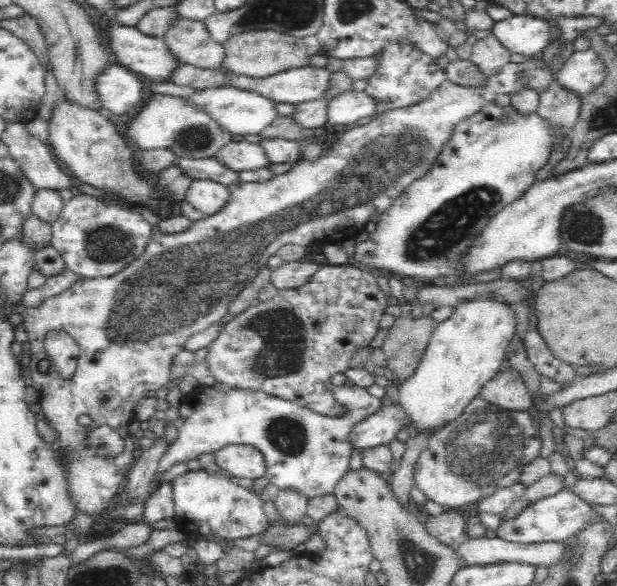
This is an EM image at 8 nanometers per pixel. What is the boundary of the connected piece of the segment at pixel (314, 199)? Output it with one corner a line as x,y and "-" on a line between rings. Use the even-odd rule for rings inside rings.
537,61
526,62
524,64
513,62
507,63
502,67
501,71
496,71
494,74
490,75
488,85
481,90
466,89
447,79
440,83
440,85
424,99
424,102
418,103
418,105
414,105
414,107
386,111
383,115
372,118
368,125
360,125
360,127
352,125
351,127
341,129
342,135
330,145
330,149
322,151
320,159
316,159
316,161
308,161
308,159
303,159
301,157
294,163
294,167
290,167
286,173
274,175
271,179
264,182
241,183
237,180
227,187
229,194
228,201
224,203
224,207
221,207
220,211
217,211
214,215
204,216
199,220
193,221
193,224
186,231
180,233
165,234
160,231
151,233
144,254
140,255
137,259
134,259
131,263
128,263
124,269
120,269
120,271
117,271
114,275
98,277
91,280
85,278
70,286
67,290
63,290
61,293
47,298
37,308
30,308
28,311
24,311
24,307
20,304
20,307
18,307
16,312
22,313
24,316
23,325
28,333
27,341
29,341
31,345
31,362
28,365
31,369
30,375
32,377
30,383
35,386
42,386
39,391
38,399
41,407
40,413
42,414
42,417
44,417
44,421
48,423
48,427
56,433
56,439
54,443
52,443
50,450
54,452
54,458
56,458
56,462
58,462
58,466
60,466
60,470
62,470
64,486
66,486
66,498
68,498
70,504
74,506
74,514
87,513
91,516
98,516
103,509
108,507
108,503
114,499
114,495
116,495
120,483
127,478
127,473
130,471
130,468
135,461
132,456
133,448
132,440
130,438
132,434
128,432
128,426
132,421
132,416
135,414
138,402
145,397
145,392
147,390
156,391
167,384
172,367
172,358
183,349
183,346
189,337
192,337
195,333
203,331
212,324
220,321
220,319
226,315
226,305
230,303
232,297
237,293
240,293
242,287
244,287
247,282
252,281
259,274
261,269
267,267
270,257
278,255
278,251
280,251
281,247
298,246
306,248
313,243
323,243
324,245
336,244
342,243
348,238
356,238
362,231
365,231
366,224
370,221
372,215
384,213
384,211
392,205
393,199
400,196
412,181
423,177
428,172
436,155
439,155
442,145
444,145
451,137
456,123
467,119
470,115
475,115
480,111
480,108
484,106
484,103
489,103
492,99
495,99
497,94
506,93
511,95
514,91
522,89
522,87
533,87
538,91
542,91
551,80
552,76
549,71
549,66
542,65
-
52,332
62,332
70,336
70,338
78,344
82,356
82,363
80,363
80,369
77,369
71,382
60,379
60,376
58,376
58,372
56,372
56,368
52,363
50,363
48,370
44,371
44,373
42,373
40,367
38,367
38,361
43,358
44,361
50,362
45,348
45,341
46,336
-
82,414
88,414
91,417
92,422
89,426
82,426
82,424
78,423
77,419
-
100,426
108,426
108,428
112,428
112,430
120,436
120,440
122,440
123,443
123,451
114,455
113,453
102,452
100,446
91,443
91,433

